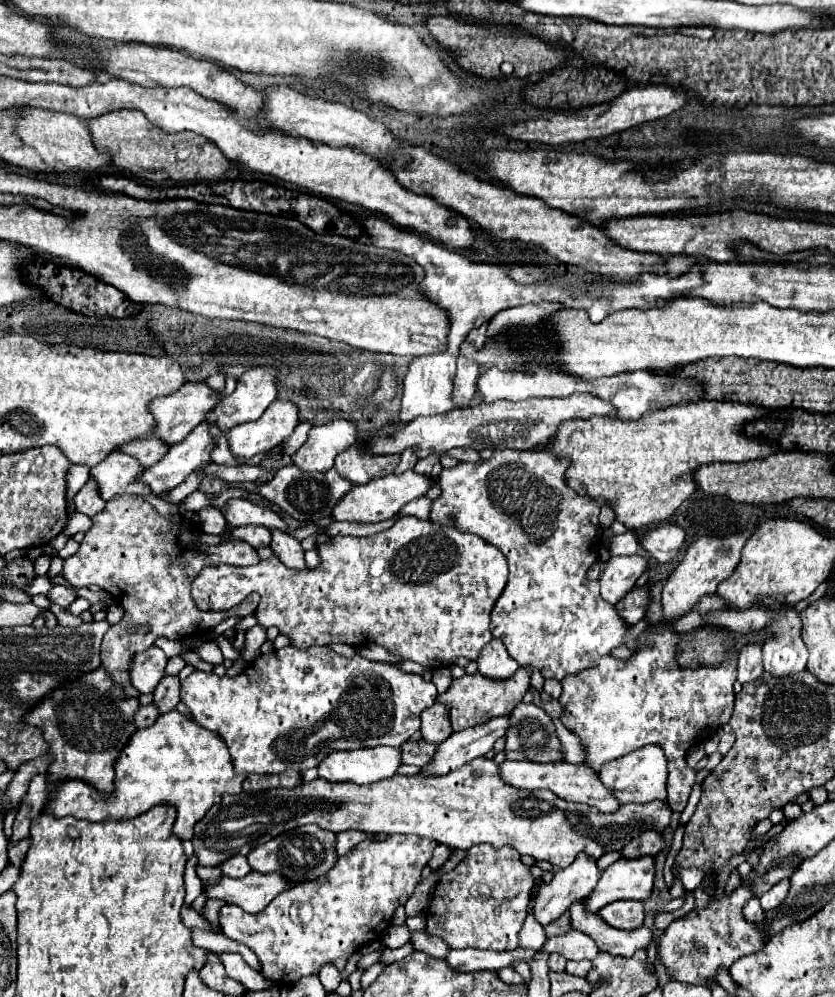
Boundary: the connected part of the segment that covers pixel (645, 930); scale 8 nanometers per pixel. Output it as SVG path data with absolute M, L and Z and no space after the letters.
M581 903L571 905L571 925L577 931L587 933L601 951L611 955L631 957L639 949L647 949L653 941L653 931L649 927L639 927L633 931L621 931L609 927L599 915L591 915L583 911Z

